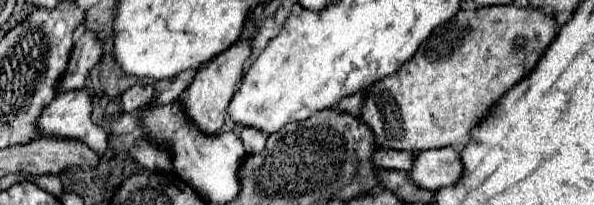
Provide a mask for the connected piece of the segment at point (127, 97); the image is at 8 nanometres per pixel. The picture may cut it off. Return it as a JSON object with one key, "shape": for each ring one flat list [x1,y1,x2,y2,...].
{"shape":[[132,86,122,94,122,106,126,112,130,110,138,110,144,104,148,104,154,96,154,88,152,86]]}

